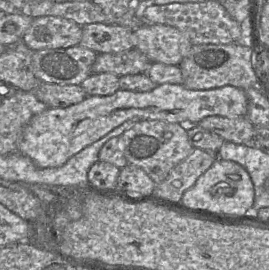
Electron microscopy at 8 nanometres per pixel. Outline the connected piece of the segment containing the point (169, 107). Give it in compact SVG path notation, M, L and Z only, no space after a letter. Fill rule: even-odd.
M161 84L151 91L135 92L119 89L108 96L87 96L83 101L65 108L47 108L35 115L24 127L20 136L18 151L31 158L42 168L58 167L67 162L74 154L86 146L99 140L114 128L127 120L139 118L142 120L163 120L183 125L198 125L208 116L222 116L227 118L245 117L248 111L246 91L231 85L209 90L190 90L181 84Z

